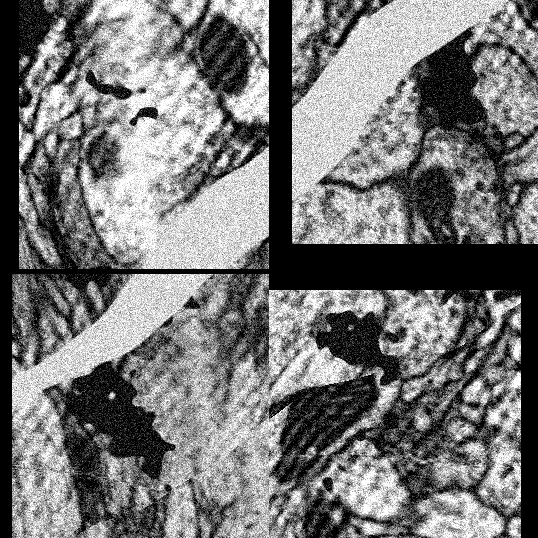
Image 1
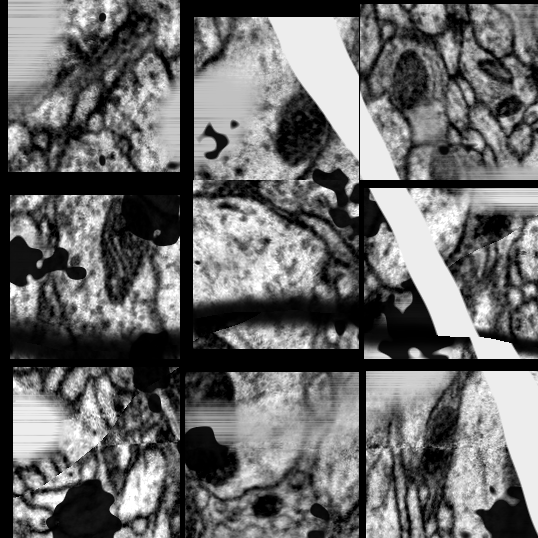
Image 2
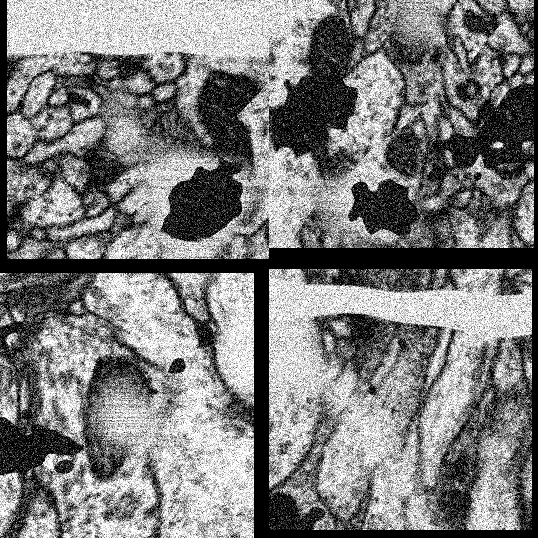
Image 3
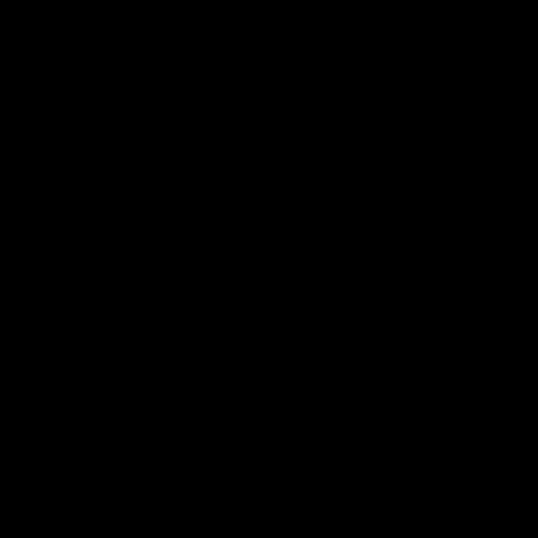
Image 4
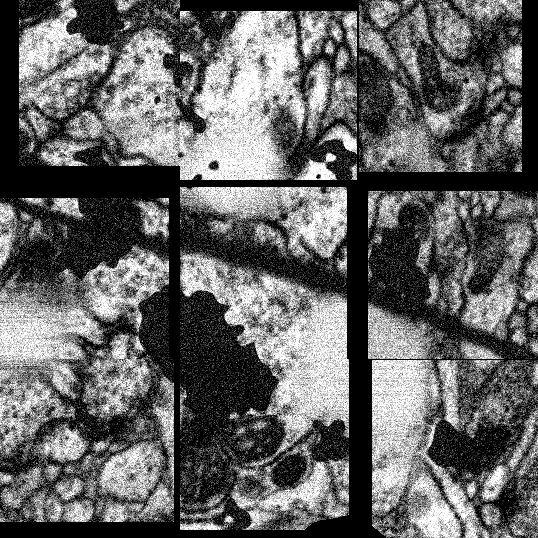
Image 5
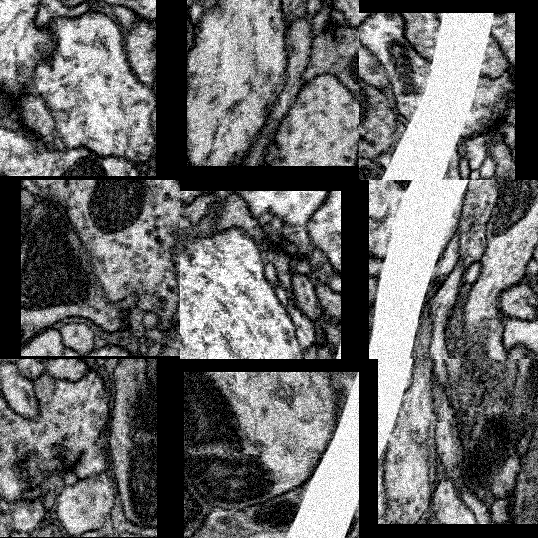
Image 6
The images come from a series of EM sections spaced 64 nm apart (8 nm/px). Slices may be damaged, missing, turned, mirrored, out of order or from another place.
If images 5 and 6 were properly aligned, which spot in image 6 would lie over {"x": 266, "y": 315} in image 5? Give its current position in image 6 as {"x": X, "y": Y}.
{"x": 222, "y": 321}

